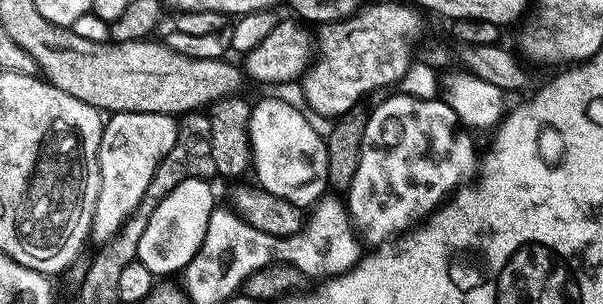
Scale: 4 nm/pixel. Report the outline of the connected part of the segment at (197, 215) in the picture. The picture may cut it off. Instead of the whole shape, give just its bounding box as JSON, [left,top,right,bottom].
[137,178,217,278]

